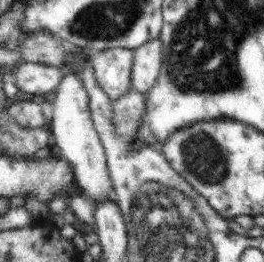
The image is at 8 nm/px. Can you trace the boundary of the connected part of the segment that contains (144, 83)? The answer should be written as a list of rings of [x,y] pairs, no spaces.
[[[153,39],[133,49],[134,60],[131,70],[131,88],[147,95],[157,82],[164,61],[164,46],[161,39]]]

